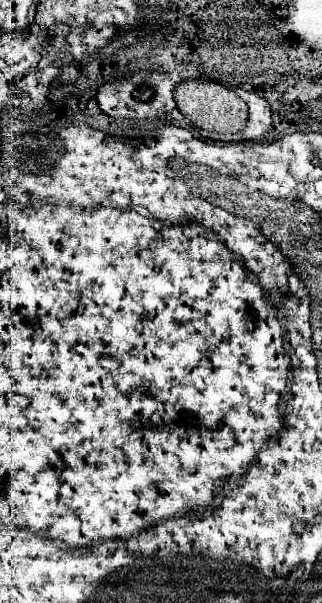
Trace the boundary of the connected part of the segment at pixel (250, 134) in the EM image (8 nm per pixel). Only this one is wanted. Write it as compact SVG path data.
M236 88L236 94L242 96L242 100L248 104L250 118L246 122L246 128L242 132L238 132L238 134L228 136L228 140L260 140L272 128L268 102L262 96L254 94L254 92L246 92L244 88Z

